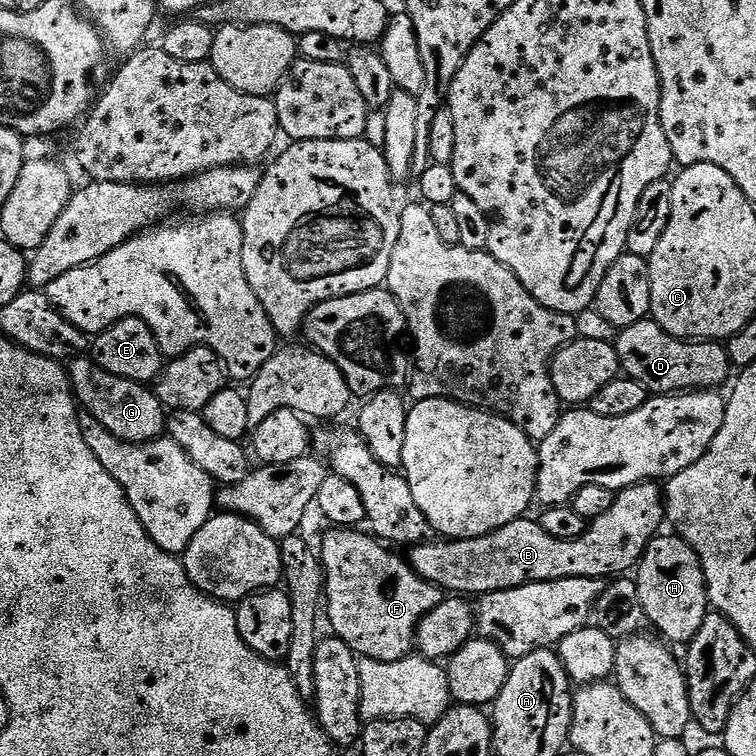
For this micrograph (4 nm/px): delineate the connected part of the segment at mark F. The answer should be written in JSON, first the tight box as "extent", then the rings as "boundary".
{"extent":[318,527,446,662],"boundary":[[[333,527],[324,536],[324,545],[318,548],[324,570],[326,620],[332,623],[335,639],[346,642],[357,657],[378,662],[398,662],[413,655],[416,648],[416,627],[446,599],[439,584],[426,582],[407,559],[395,556],[375,535],[356,528]]]}

